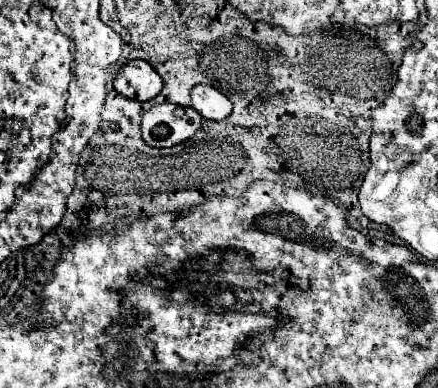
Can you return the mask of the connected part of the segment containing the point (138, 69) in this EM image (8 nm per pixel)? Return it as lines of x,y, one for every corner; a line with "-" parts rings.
130,60
116,76
114,88
118,94
144,102
152,100
162,92
162,78
144,60

